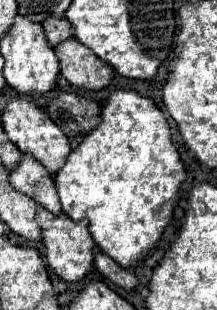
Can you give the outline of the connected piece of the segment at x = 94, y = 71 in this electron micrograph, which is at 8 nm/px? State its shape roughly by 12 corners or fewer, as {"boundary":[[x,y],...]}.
{"boundary":[[77,38],[55,46],[71,86],[101,90],[113,68]]}

